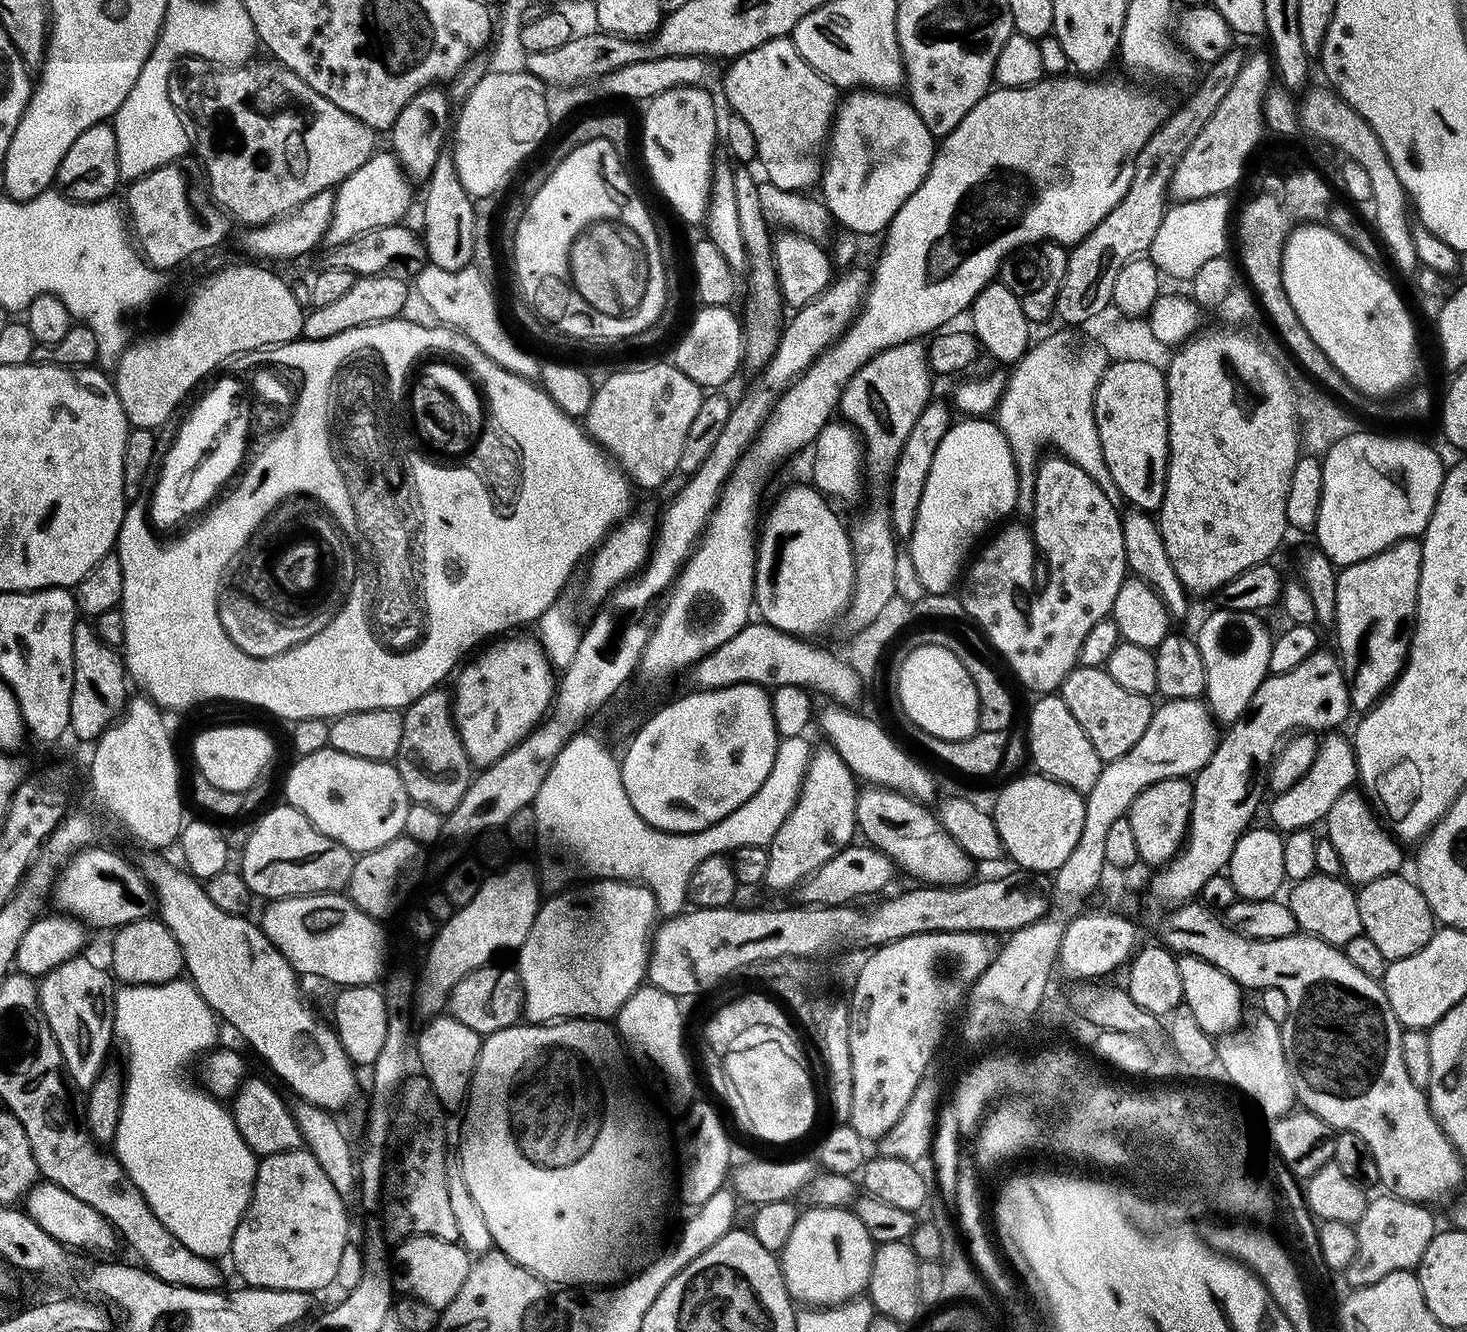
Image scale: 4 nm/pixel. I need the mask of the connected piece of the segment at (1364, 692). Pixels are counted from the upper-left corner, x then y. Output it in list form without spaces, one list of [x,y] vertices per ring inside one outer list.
[[[1416,538],[1399,540],[1362,562],[1345,564],[1339,569],[1335,647],[1348,678],[1348,703],[1353,709],[1374,707],[1400,677],[1408,659],[1408,645],[1412,643],[1421,574],[1422,543]]]

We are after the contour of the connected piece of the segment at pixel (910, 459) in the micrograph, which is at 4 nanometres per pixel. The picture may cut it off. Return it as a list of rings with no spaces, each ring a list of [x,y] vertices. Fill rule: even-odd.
[[[933,398],[928,405],[918,414],[918,422],[910,429],[906,442],[898,454],[898,462],[892,471],[890,481],[890,503],[888,506],[890,518],[892,519],[892,531],[897,537],[911,537],[914,530],[914,522],[918,518],[918,506],[922,502],[922,490],[926,490],[926,478],[930,474],[930,466],[934,462],[934,454],[942,442],[942,438],[954,423],[953,409],[946,399]]]

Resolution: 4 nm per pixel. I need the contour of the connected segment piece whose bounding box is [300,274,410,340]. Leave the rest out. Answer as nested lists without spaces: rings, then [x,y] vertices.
[[[399,275],[361,276],[350,286],[341,299],[335,300],[331,306],[312,308],[305,311],[300,336],[306,340],[325,340],[334,338],[334,334],[342,334],[342,330],[354,330],[358,326],[377,324],[383,320],[395,320],[408,304],[410,284],[399,280]]]

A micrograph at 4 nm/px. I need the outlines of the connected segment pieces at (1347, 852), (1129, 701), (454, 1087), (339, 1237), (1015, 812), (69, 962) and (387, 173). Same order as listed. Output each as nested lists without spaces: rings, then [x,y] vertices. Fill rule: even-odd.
[[[1349,790],[1341,794],[1334,806],[1330,806],[1330,814],[1326,821],[1329,840],[1327,843],[1334,850],[1338,850],[1344,876],[1356,886],[1374,882],[1374,878],[1399,873],[1400,863],[1404,860],[1397,837],[1380,825],[1380,820],[1372,813],[1371,806],[1373,807],[1363,791]]]
[[[1077,666],[1064,683],[1060,685],[1058,694],[1066,702],[1066,710],[1074,714],[1078,726],[1086,730],[1086,738],[1090,738],[1094,750],[1098,750],[1101,760],[1107,762],[1114,758],[1122,758],[1146,734],[1146,726],[1150,726],[1150,718],[1154,704],[1149,697],[1133,694],[1123,686],[1118,686],[1114,678],[1103,667],[1086,668]]]
[[[441,1014],[435,1018],[429,1019],[428,1024],[420,1032],[420,1037],[415,1037],[414,1052],[416,1048],[416,1056],[420,1059],[419,1071],[432,1088],[432,1093],[436,1099],[440,1101],[440,1107],[445,1110],[451,1110],[465,1103],[469,1087],[472,1082],[472,1072],[476,1068],[476,1059],[480,1053],[482,1038],[474,1030],[470,1030],[470,1026],[462,1026],[462,1022],[458,1022],[451,1014]]]
[[[293,1150],[290,1152],[279,1152],[273,1156],[263,1157],[255,1165],[254,1183],[252,1185],[252,1202],[244,1212],[244,1217],[240,1220],[238,1230],[230,1242],[230,1260],[236,1263],[236,1268],[240,1271],[240,1276],[245,1285],[254,1288],[277,1288],[278,1290],[298,1290],[299,1292],[319,1293],[319,1288],[324,1288],[333,1283],[338,1269],[338,1262],[341,1261],[341,1255],[344,1244],[349,1243],[348,1236],[348,1212],[346,1203],[338,1196],[334,1185],[326,1178],[326,1173],[319,1166],[318,1162],[307,1150]]]
[[[1031,774],[1032,776],[1017,775],[1009,779],[1008,784],[1000,792],[996,800],[994,819],[1000,835],[1003,851],[1016,864],[1029,868],[1032,872],[1055,873],[1069,858],[1074,846],[1078,845],[1078,837],[1082,835],[1082,818],[1084,817],[1084,796],[1075,792],[1070,786],[1058,783],[1048,776]]]
[[[83,955],[61,960],[55,968],[39,977],[40,1009],[44,1020],[62,1050],[64,1071],[82,1090],[88,1090],[105,1065],[108,1043],[113,1043],[114,1029],[110,1015],[110,976],[96,964],[84,960]]]
[[[377,151],[335,189],[336,197],[332,200],[332,208],[330,204],[330,219],[326,224],[329,245],[341,244],[364,232],[397,223],[401,219],[400,215],[407,210],[408,203],[412,200],[412,192],[404,188],[405,173],[396,176],[396,171],[400,168],[392,168],[395,162],[397,159],[391,151]]]

